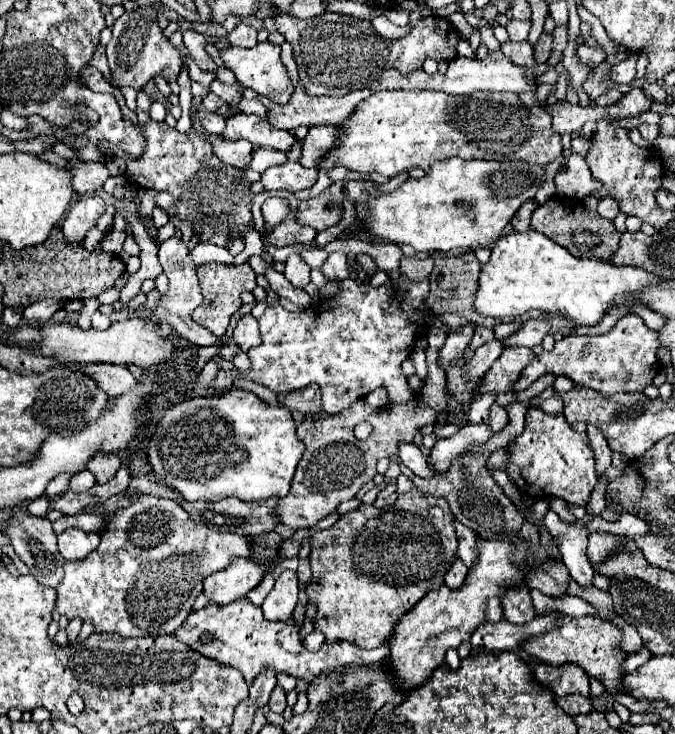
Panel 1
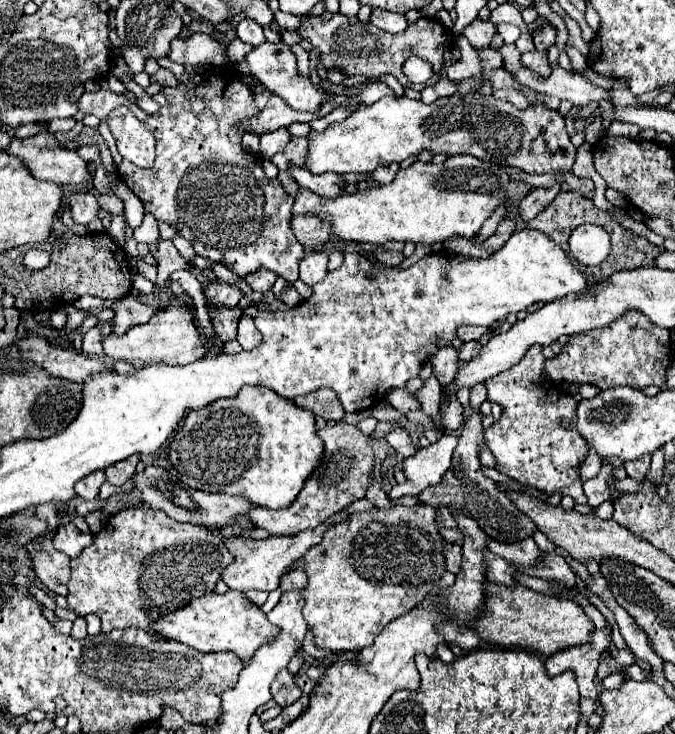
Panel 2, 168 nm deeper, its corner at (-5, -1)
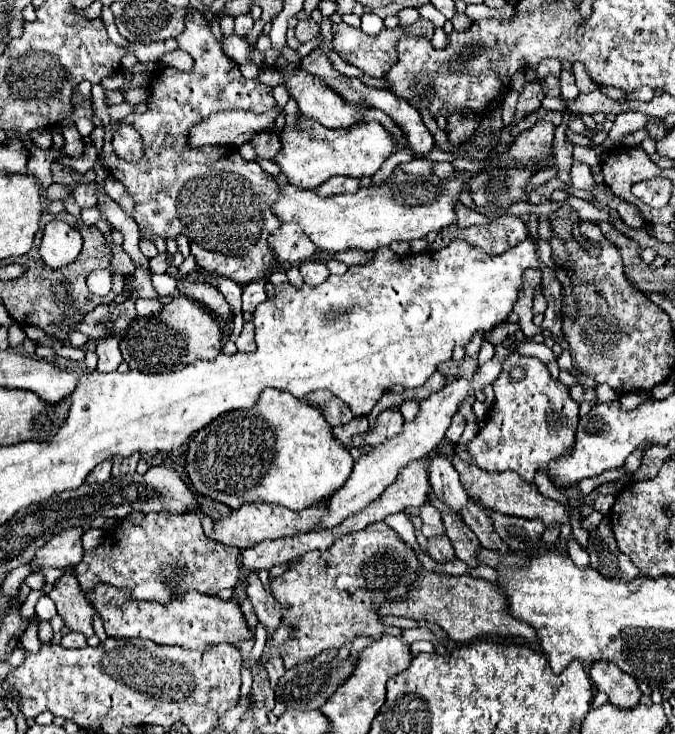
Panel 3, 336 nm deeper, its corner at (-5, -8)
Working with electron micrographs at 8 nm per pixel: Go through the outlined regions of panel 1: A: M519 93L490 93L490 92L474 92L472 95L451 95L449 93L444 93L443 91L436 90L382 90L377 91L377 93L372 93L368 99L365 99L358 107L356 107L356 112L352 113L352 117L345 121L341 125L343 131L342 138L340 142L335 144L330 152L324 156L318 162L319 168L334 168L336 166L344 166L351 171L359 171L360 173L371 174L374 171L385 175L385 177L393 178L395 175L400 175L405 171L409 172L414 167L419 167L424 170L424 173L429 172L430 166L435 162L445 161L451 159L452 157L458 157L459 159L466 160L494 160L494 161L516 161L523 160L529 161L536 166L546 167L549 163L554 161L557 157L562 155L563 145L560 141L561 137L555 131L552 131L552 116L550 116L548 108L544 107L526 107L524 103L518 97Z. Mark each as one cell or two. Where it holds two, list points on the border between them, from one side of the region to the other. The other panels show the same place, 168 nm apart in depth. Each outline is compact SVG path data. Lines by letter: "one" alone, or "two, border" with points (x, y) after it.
A: one

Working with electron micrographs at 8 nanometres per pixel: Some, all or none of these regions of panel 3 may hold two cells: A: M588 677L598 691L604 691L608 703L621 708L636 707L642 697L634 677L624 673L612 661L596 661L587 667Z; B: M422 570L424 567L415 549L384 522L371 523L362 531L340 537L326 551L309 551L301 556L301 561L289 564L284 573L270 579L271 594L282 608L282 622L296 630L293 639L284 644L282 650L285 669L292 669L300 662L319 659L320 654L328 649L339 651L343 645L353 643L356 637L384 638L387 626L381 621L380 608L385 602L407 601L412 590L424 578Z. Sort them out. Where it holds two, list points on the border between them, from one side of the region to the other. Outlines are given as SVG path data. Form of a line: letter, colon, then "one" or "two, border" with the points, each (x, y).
A: one
B: one

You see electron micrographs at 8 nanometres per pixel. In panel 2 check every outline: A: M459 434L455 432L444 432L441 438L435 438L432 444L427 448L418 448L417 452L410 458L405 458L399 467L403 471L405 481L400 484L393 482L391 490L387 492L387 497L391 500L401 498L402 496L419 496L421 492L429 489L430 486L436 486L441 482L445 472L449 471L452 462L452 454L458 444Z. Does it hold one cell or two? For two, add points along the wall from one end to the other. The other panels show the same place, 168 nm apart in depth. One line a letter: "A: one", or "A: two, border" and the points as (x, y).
A: one

